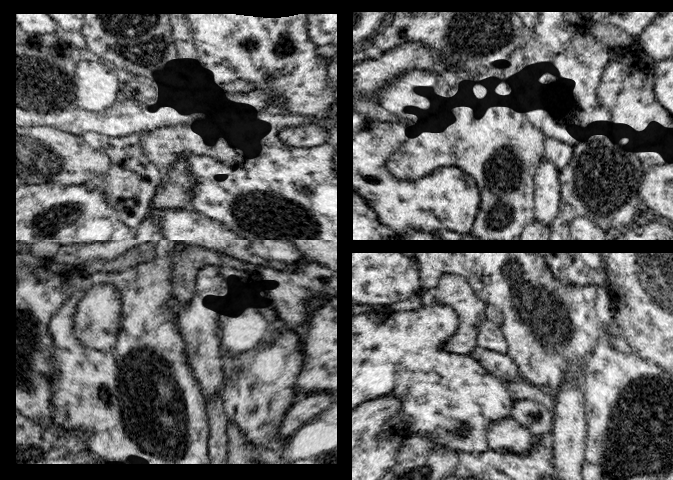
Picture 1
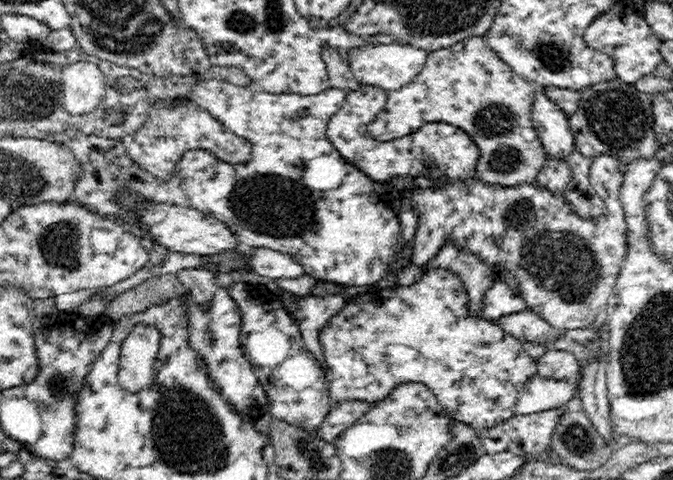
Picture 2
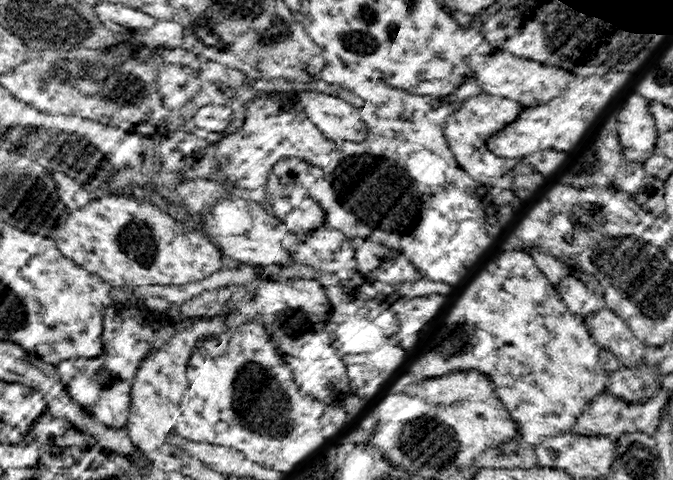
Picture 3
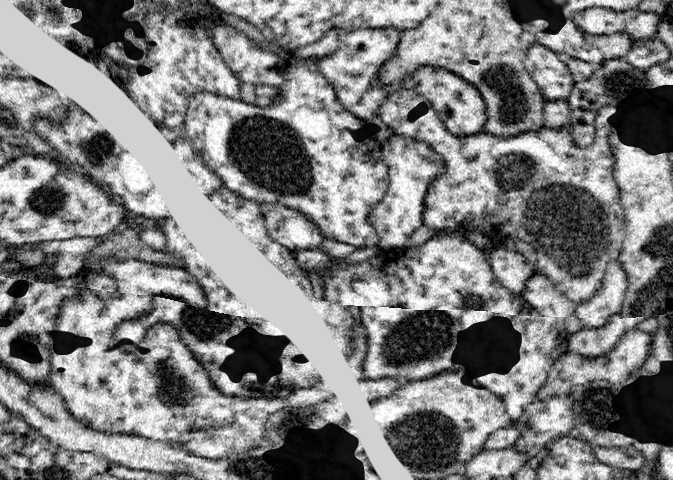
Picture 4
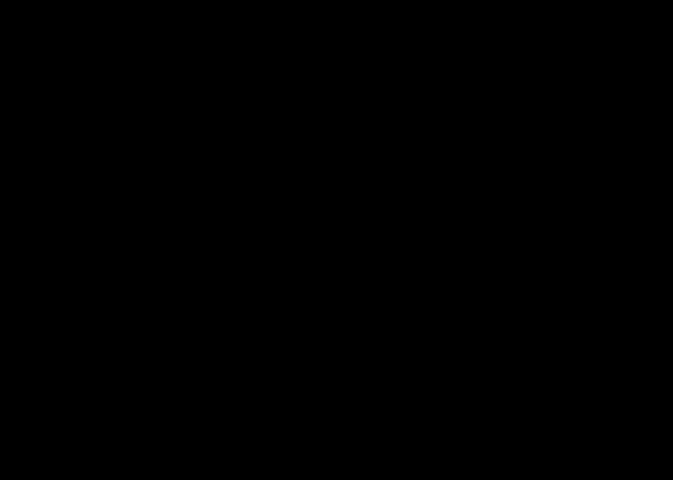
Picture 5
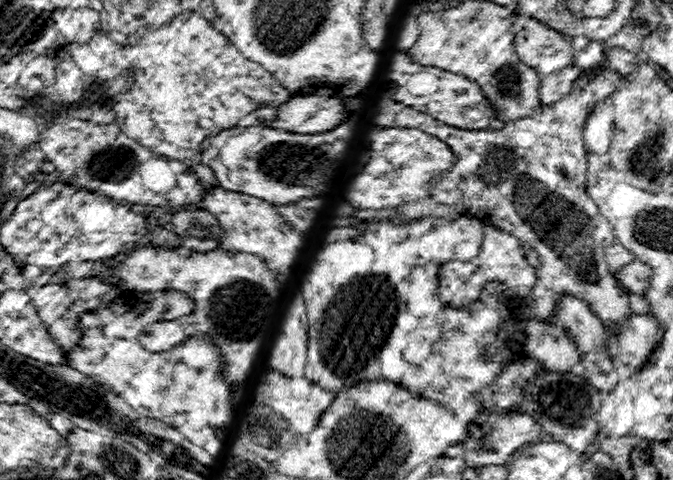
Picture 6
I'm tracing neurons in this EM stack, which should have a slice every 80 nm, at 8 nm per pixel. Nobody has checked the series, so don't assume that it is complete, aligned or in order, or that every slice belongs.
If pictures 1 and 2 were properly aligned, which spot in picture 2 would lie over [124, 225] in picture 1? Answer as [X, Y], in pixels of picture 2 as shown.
[131, 233]

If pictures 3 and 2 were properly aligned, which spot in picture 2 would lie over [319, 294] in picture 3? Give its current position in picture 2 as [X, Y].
[227, 302]

